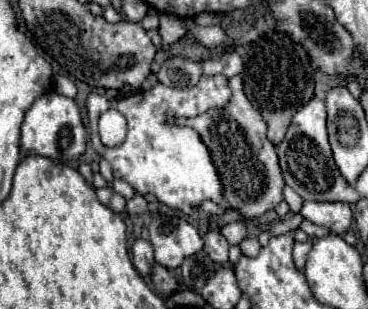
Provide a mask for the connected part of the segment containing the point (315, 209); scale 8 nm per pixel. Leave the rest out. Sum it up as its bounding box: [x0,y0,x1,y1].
[302,201,352,235]

